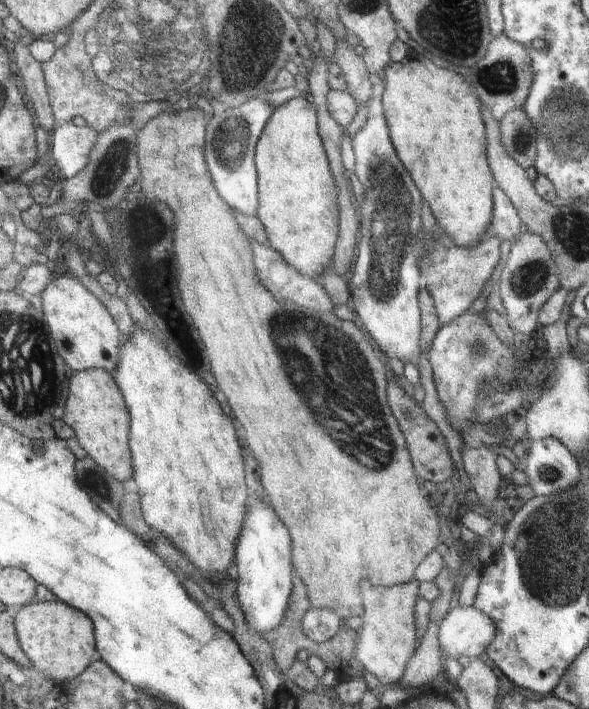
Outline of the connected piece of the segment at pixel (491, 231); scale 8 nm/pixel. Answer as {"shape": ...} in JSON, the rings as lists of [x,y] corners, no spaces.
{"shape":[[[500,187],[494,189],[494,216],[488,229],[480,238],[480,243],[484,239],[498,237],[502,242],[504,240],[516,240],[516,234],[520,230],[519,214],[516,214],[516,207],[512,206],[512,199]]]}

